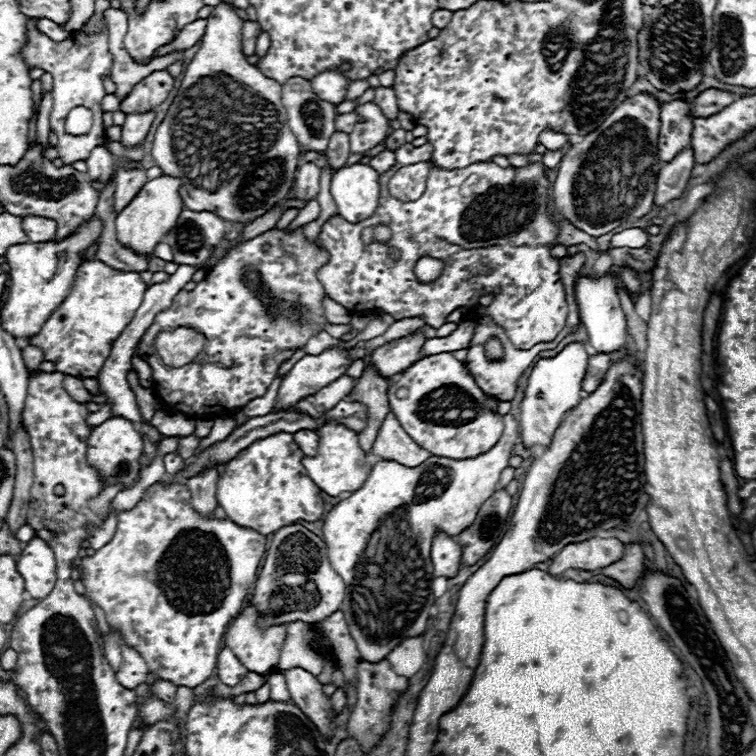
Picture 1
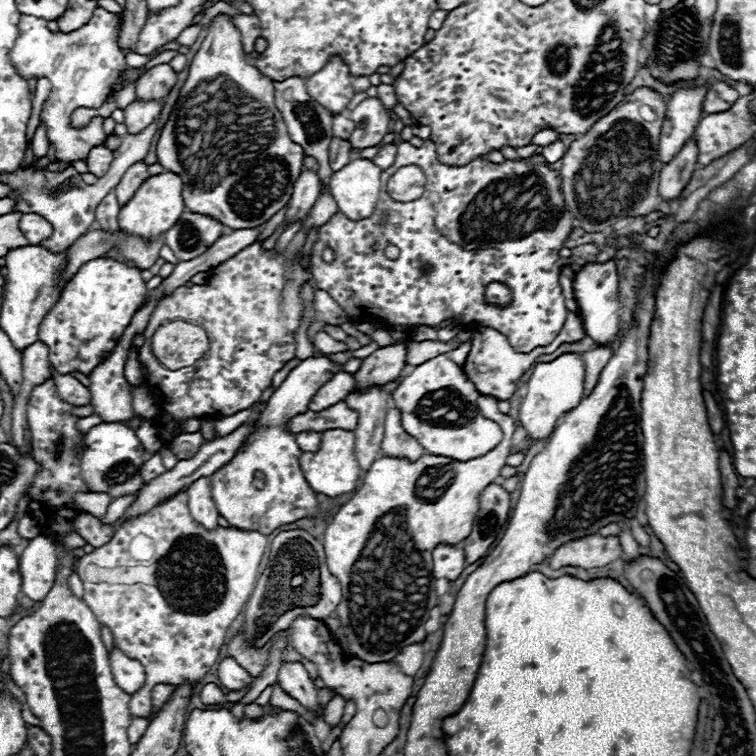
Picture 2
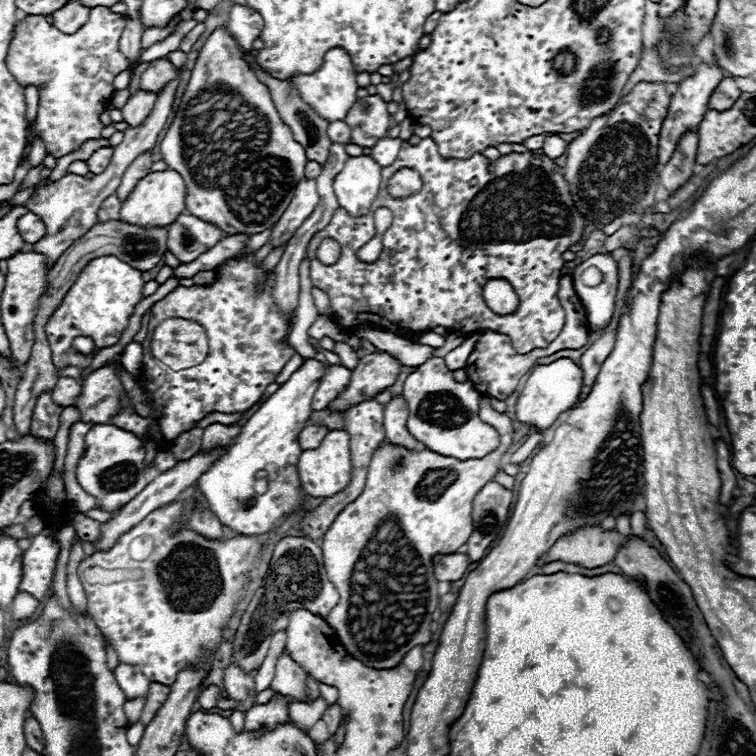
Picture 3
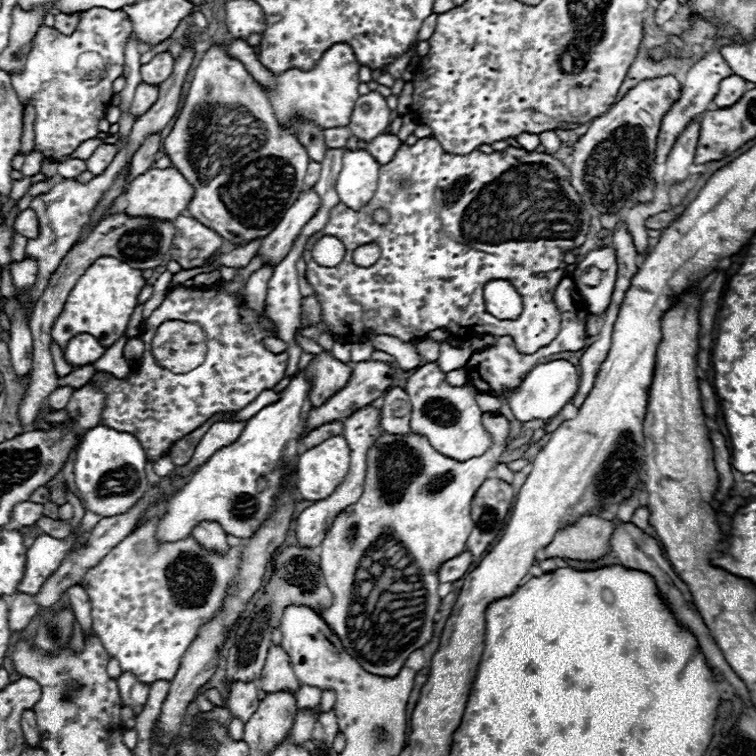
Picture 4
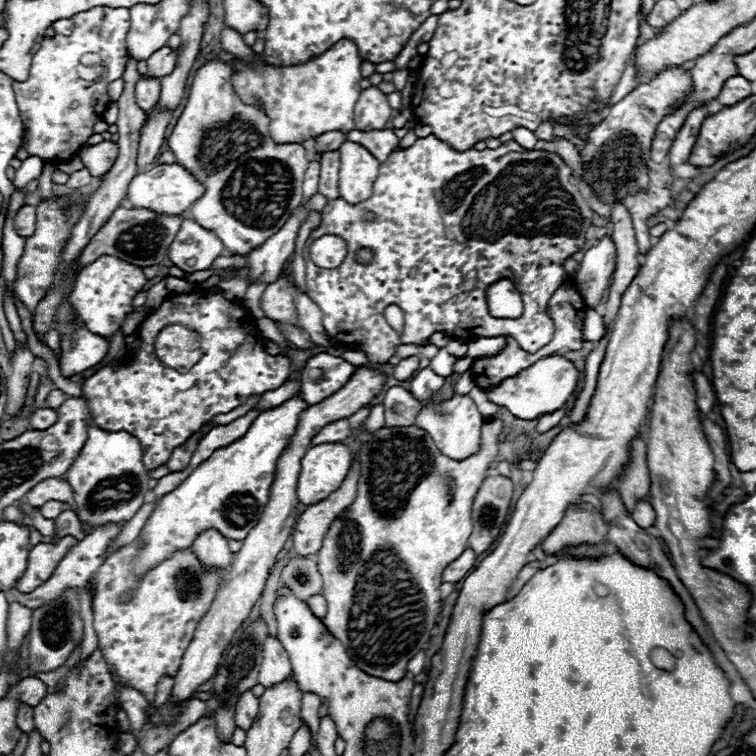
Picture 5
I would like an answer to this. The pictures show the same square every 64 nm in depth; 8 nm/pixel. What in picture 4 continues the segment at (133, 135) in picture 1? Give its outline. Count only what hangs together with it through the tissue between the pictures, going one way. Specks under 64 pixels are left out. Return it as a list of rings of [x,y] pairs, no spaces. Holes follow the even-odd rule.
[[[140,84],[136,88],[134,100],[132,100],[132,108],[130,114],[132,116],[142,116],[144,112],[148,112],[148,108],[152,108],[152,104],[158,100],[158,86],[150,86],[150,84]]]

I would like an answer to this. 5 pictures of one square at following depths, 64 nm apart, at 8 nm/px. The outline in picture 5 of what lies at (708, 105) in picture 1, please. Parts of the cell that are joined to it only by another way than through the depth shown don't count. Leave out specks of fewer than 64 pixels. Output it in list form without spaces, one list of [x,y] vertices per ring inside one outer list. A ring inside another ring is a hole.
[[[732,76],[732,78],[728,78],[724,82],[724,86],[722,86],[722,90],[720,90],[716,100],[722,106],[732,106],[732,104],[744,100],[744,96],[750,96],[750,94],[752,94],[750,82],[746,78],[742,78],[742,76]]]

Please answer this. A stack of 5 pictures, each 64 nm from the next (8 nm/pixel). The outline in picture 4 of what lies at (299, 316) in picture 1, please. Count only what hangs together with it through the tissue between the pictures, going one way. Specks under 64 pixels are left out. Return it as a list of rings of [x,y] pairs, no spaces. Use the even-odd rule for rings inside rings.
[[[180,286],[168,292],[164,302],[144,324],[144,334],[140,338],[146,348],[140,360],[140,368],[130,374],[130,380],[112,380],[108,388],[108,374],[94,374],[92,380],[102,382],[106,392],[102,424],[120,428],[122,432],[132,432],[140,440],[140,444],[144,444],[144,452],[148,452],[148,458],[158,460],[160,456],[168,454],[170,446],[178,438],[202,426],[212,414],[242,410],[244,406],[254,402],[260,392],[278,384],[284,378],[284,370],[288,364],[286,352],[274,354],[264,346],[264,340],[276,336],[276,332],[262,328],[262,318],[268,318],[268,314],[254,314],[254,310],[244,302],[244,292],[228,294],[224,286],[206,290]],[[164,320],[188,320],[204,328],[208,354],[198,368],[186,374],[174,374],[156,362],[150,352],[150,344],[156,328]]]

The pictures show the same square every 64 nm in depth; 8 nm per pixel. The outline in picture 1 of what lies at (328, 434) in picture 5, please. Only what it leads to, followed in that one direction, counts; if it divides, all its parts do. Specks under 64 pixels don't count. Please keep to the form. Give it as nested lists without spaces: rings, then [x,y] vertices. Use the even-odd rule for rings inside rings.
[[[298,430],[294,434],[294,442],[300,446],[300,450],[306,456],[316,456],[316,450],[318,450],[318,436],[316,436],[316,432],[312,432],[312,430]]]

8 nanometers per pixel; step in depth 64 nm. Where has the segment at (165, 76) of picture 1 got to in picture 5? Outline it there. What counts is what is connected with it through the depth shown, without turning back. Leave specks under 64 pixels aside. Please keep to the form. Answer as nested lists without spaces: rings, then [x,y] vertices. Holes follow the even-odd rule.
[[[168,46],[156,50],[150,58],[148,58],[148,78],[164,78],[168,76],[172,70],[176,68],[176,52],[170,50]]]

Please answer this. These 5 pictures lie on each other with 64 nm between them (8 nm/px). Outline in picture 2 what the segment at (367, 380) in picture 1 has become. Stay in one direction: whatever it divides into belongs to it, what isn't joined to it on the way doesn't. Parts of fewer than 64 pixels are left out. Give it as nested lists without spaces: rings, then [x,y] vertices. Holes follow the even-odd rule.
[[[372,386],[366,392],[352,392],[344,400],[350,408],[358,412],[358,428],[356,432],[356,456],[360,460],[360,468],[368,470],[372,460],[380,450],[380,442],[384,436],[384,418],[390,408],[390,396],[384,386]]]

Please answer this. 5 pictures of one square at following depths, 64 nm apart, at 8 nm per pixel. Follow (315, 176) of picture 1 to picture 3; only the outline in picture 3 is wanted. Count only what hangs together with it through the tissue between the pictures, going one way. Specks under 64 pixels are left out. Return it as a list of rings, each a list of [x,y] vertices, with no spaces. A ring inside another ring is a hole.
[[[302,178],[296,186],[294,198],[290,202],[290,206],[286,208],[286,212],[282,214],[282,218],[276,222],[274,230],[272,230],[272,244],[278,246],[286,240],[292,238],[292,234],[296,232],[296,228],[312,214],[312,210],[318,204],[318,192],[316,192],[316,180],[314,178]]]

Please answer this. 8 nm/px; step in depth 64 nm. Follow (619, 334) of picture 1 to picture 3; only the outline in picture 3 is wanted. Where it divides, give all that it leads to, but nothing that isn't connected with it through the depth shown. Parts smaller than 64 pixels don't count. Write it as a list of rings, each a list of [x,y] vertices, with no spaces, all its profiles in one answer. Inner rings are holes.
[[[596,254],[576,266],[574,274],[574,288],[576,296],[580,298],[586,318],[588,318],[588,328],[592,332],[604,332],[608,322],[612,320],[614,306],[616,306],[616,292],[618,292],[618,264],[612,258],[612,254]],[[588,268],[598,268],[602,272],[602,282],[596,286],[586,286],[582,282],[582,272]]]

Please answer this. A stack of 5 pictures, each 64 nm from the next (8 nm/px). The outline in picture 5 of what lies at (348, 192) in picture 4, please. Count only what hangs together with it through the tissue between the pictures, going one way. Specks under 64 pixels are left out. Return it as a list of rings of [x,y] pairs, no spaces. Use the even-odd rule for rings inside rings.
[[[344,142],[340,148],[340,198],[348,204],[360,204],[372,196],[374,182],[378,178],[380,162],[360,144]]]

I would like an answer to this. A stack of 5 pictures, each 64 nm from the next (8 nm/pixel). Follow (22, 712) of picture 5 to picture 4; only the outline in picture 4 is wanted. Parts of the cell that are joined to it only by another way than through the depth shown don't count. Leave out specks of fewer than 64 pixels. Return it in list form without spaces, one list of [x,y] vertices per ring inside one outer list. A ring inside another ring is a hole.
[[[26,710],[22,714],[22,732],[24,732],[28,746],[32,746],[32,748],[40,746],[40,732],[38,732],[38,726],[36,726],[36,716],[30,710]]]

